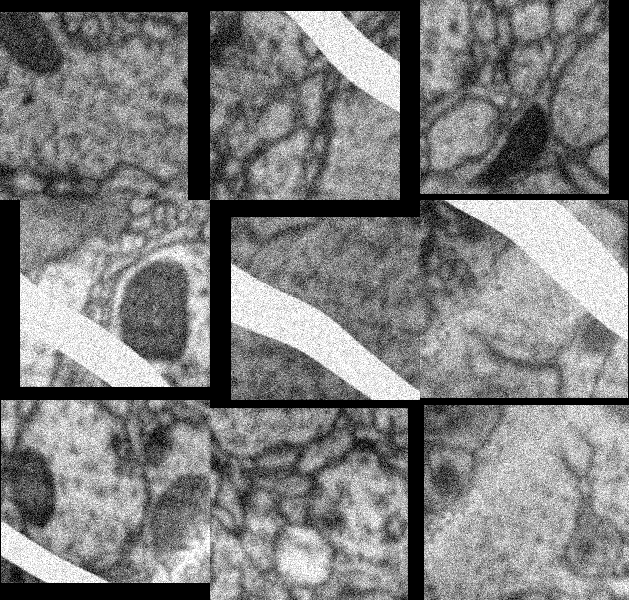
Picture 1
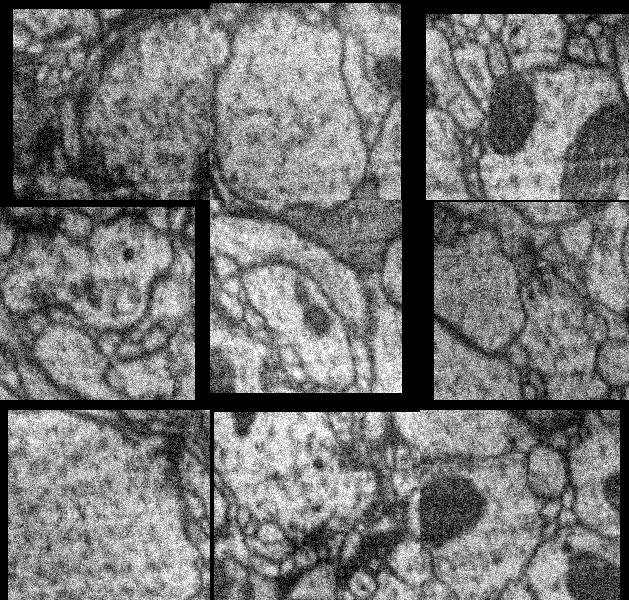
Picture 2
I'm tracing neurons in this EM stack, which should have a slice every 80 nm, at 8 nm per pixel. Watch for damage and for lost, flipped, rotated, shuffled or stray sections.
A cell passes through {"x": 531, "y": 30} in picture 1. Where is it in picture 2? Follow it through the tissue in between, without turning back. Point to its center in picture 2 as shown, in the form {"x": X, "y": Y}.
{"x": 0, "y": 236}

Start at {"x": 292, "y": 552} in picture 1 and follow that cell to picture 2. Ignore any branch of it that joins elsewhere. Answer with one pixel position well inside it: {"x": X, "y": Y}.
{"x": 410, "y": 558}

